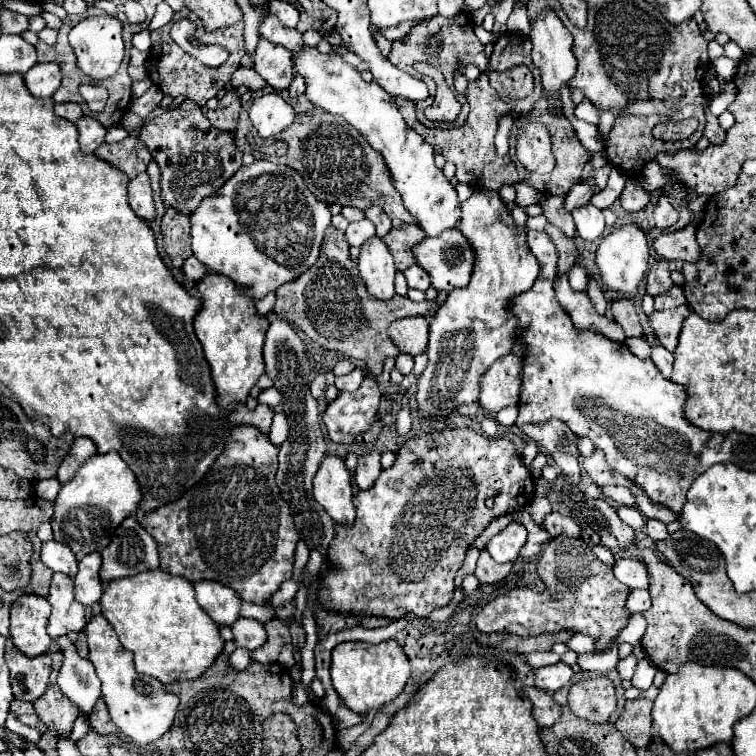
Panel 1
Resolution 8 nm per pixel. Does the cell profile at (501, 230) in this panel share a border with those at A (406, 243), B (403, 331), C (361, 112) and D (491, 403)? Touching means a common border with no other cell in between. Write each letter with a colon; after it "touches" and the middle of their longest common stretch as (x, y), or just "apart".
A: apart
B: touches (428, 335)
C: touches (459, 214)
D: touches (486, 370)

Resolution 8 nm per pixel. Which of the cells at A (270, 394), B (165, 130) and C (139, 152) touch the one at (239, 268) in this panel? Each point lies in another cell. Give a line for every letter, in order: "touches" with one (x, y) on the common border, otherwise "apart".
A: apart
B: touches (216, 191)
C: apart

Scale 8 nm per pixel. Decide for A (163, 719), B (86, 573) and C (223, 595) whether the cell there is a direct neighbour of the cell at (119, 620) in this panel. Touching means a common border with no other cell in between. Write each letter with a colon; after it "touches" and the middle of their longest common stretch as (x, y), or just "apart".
A: touches (130, 652)
B: touches (101, 591)
C: touches (202, 608)

